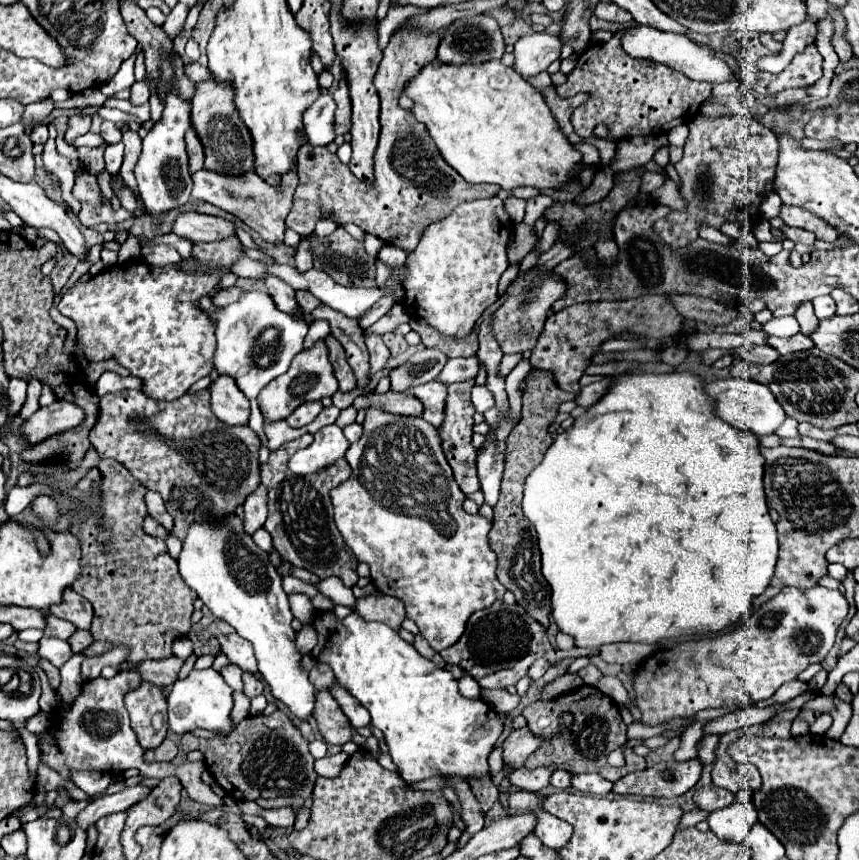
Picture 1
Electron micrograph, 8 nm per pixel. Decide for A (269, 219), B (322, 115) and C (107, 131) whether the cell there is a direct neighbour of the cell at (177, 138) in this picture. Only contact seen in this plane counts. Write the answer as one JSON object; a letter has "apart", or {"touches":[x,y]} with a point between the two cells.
{"A":{"touches":[193,185]},"B":"apart","C":"apart"}

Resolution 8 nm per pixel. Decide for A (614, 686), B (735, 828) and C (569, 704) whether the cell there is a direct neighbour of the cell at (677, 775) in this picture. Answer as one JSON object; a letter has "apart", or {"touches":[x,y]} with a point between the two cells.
{"A":"apart","B":"apart","C":{"touches":[630,774]}}

